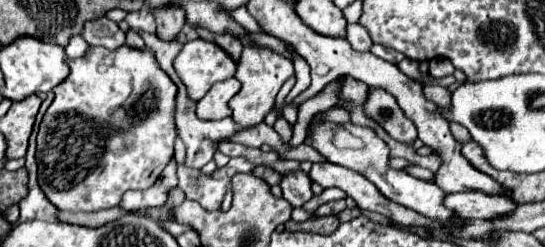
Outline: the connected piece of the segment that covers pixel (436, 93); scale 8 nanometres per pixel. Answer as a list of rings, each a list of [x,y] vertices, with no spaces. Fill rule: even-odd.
[[[427,85],[423,91],[425,91],[425,97],[427,97],[429,101],[433,101],[435,105],[439,105],[439,107],[449,107],[449,95],[451,95],[451,91],[449,91],[447,87],[439,87],[439,85],[429,87],[429,85]]]

